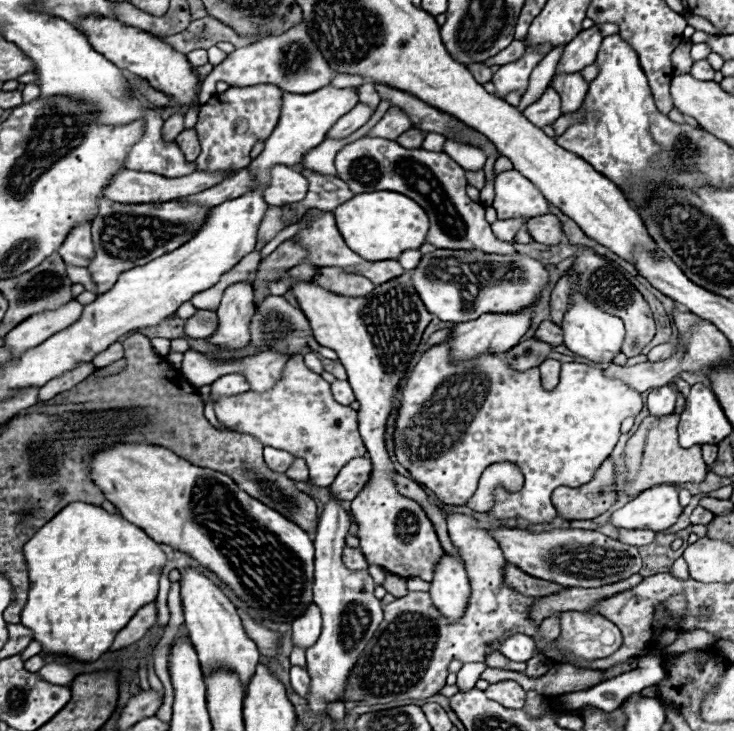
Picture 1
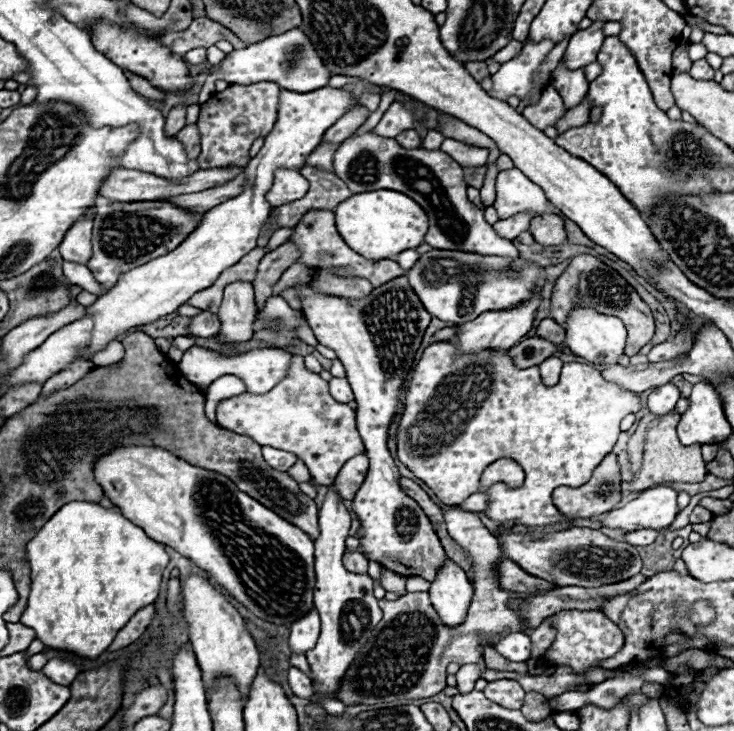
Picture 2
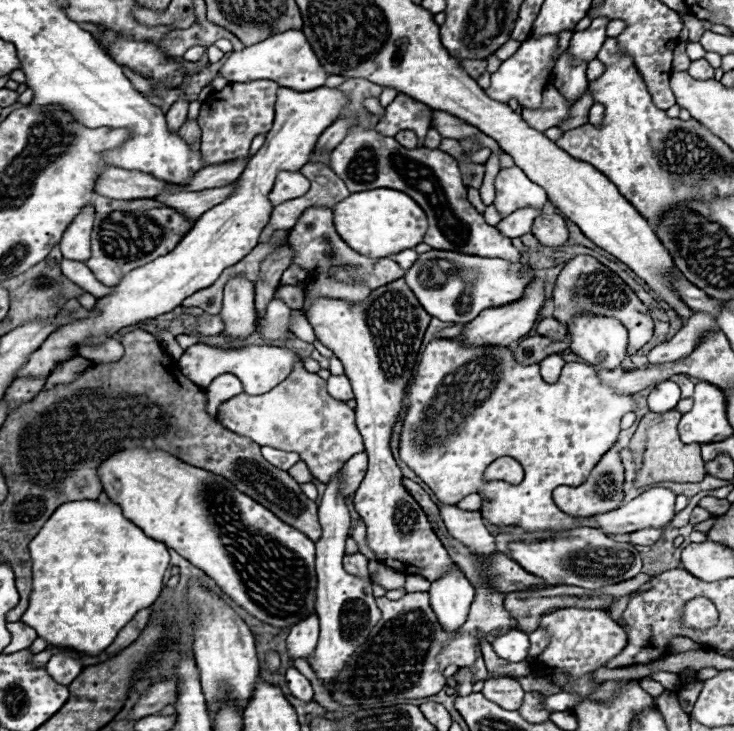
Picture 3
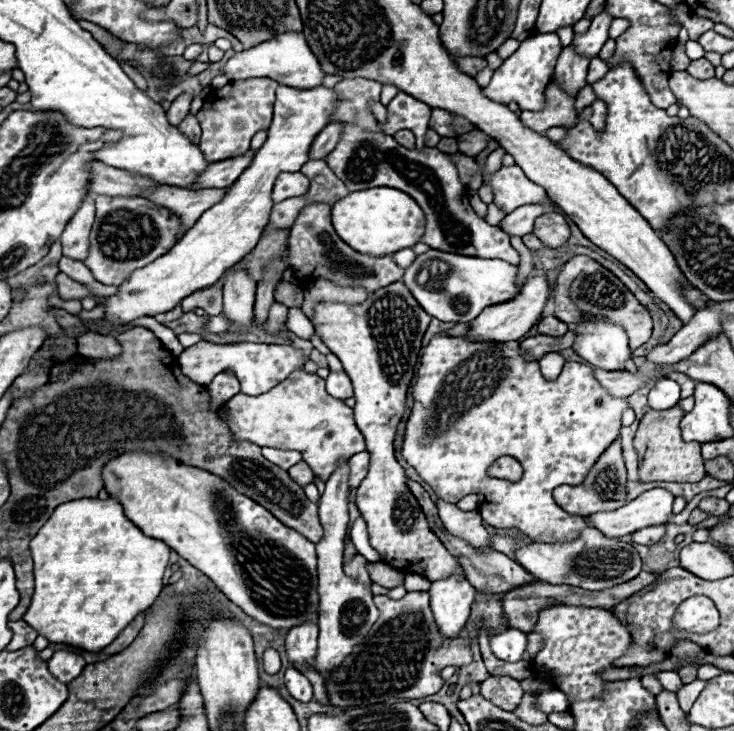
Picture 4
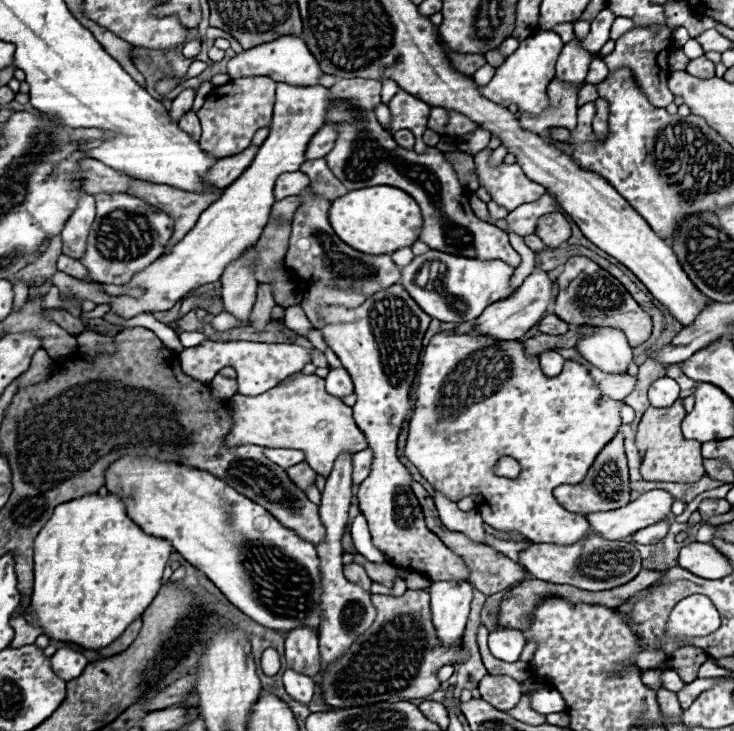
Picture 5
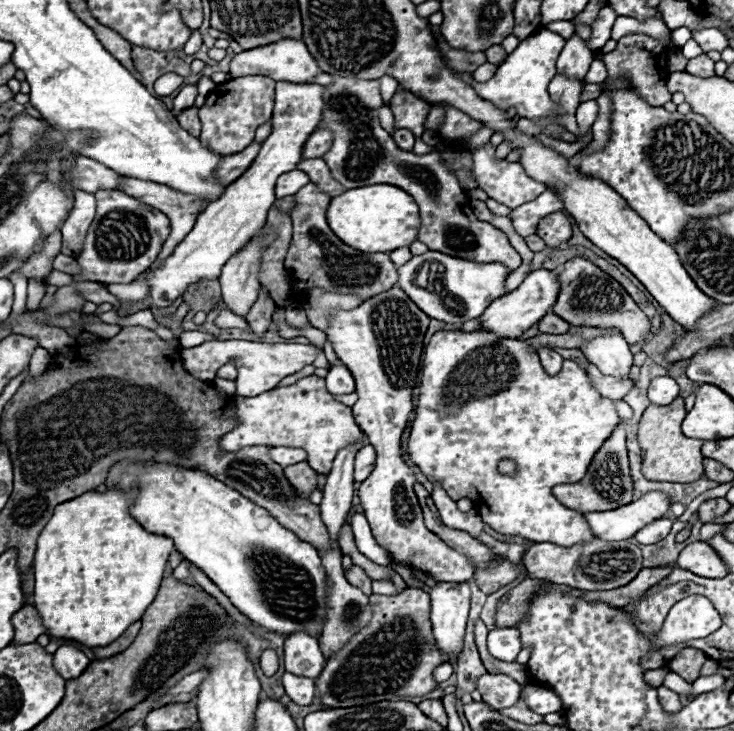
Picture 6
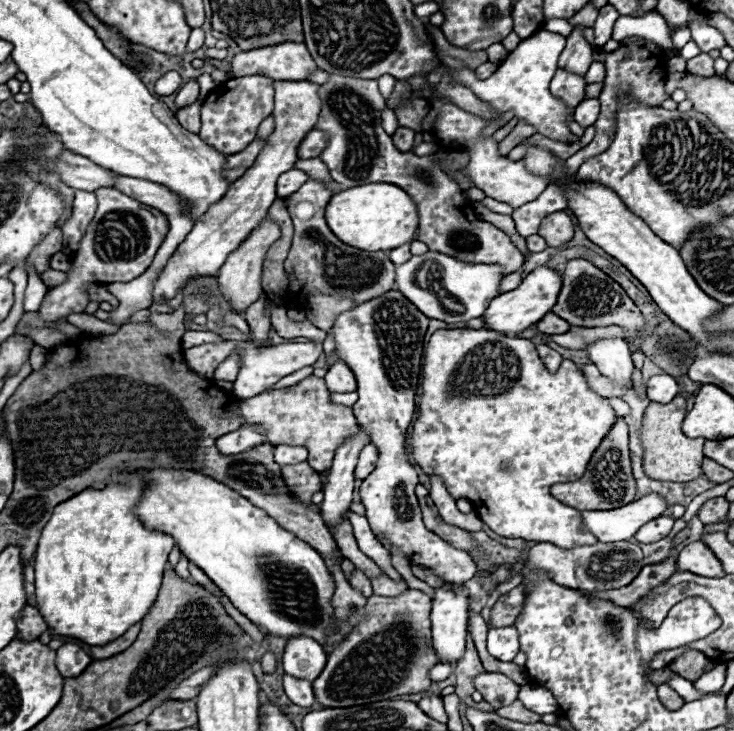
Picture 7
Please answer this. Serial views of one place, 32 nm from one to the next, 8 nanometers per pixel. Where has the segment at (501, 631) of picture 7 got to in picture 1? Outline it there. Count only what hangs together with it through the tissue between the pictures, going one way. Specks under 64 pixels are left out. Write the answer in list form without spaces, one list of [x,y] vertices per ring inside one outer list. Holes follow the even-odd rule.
[[[514,634],[500,642],[500,654],[514,662],[528,662],[534,656],[534,640],[528,634]]]

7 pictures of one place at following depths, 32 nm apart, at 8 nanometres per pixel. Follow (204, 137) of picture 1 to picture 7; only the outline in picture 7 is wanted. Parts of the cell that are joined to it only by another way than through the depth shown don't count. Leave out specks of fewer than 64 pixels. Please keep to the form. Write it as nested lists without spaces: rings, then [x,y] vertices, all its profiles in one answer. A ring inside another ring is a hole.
[[[244,76],[244,78],[232,78],[222,84],[218,84],[204,100],[202,104],[202,128],[200,138],[220,150],[222,154],[236,154],[244,150],[254,138],[260,122],[270,116],[274,108],[274,88],[272,80],[264,76]],[[254,80],[254,82],[250,82]],[[258,80],[266,82],[258,82]]]

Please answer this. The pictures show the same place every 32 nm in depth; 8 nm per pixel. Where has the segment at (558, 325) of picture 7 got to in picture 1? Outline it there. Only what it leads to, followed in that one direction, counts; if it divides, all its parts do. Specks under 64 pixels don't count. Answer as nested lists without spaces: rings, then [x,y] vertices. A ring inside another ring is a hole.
[[[544,320],[544,322],[538,326],[534,338],[542,340],[542,342],[548,342],[548,344],[552,344],[552,346],[560,346],[562,340],[564,340],[562,328],[560,328],[558,324],[554,324],[552,320]]]

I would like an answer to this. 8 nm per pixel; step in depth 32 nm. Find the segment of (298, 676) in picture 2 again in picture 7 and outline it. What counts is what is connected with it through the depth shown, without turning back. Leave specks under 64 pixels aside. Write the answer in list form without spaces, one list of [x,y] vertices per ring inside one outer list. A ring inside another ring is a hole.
[[[284,676],[284,690],[286,696],[302,708],[308,708],[314,704],[314,690],[312,690],[312,682],[308,680],[298,680],[294,676]]]

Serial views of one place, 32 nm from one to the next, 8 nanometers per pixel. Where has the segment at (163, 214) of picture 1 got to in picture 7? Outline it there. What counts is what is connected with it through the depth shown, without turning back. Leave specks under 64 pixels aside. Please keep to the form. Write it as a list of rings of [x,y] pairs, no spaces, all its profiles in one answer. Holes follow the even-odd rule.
[[[98,188],[98,210],[92,222],[88,224],[78,250],[70,256],[70,270],[66,272],[66,282],[54,286],[46,292],[42,306],[38,310],[38,318],[44,322],[54,322],[66,318],[72,312],[84,312],[88,300],[88,284],[92,282],[128,282],[140,276],[152,262],[156,250],[160,248],[168,224],[160,210],[114,190],[114,188]]]

